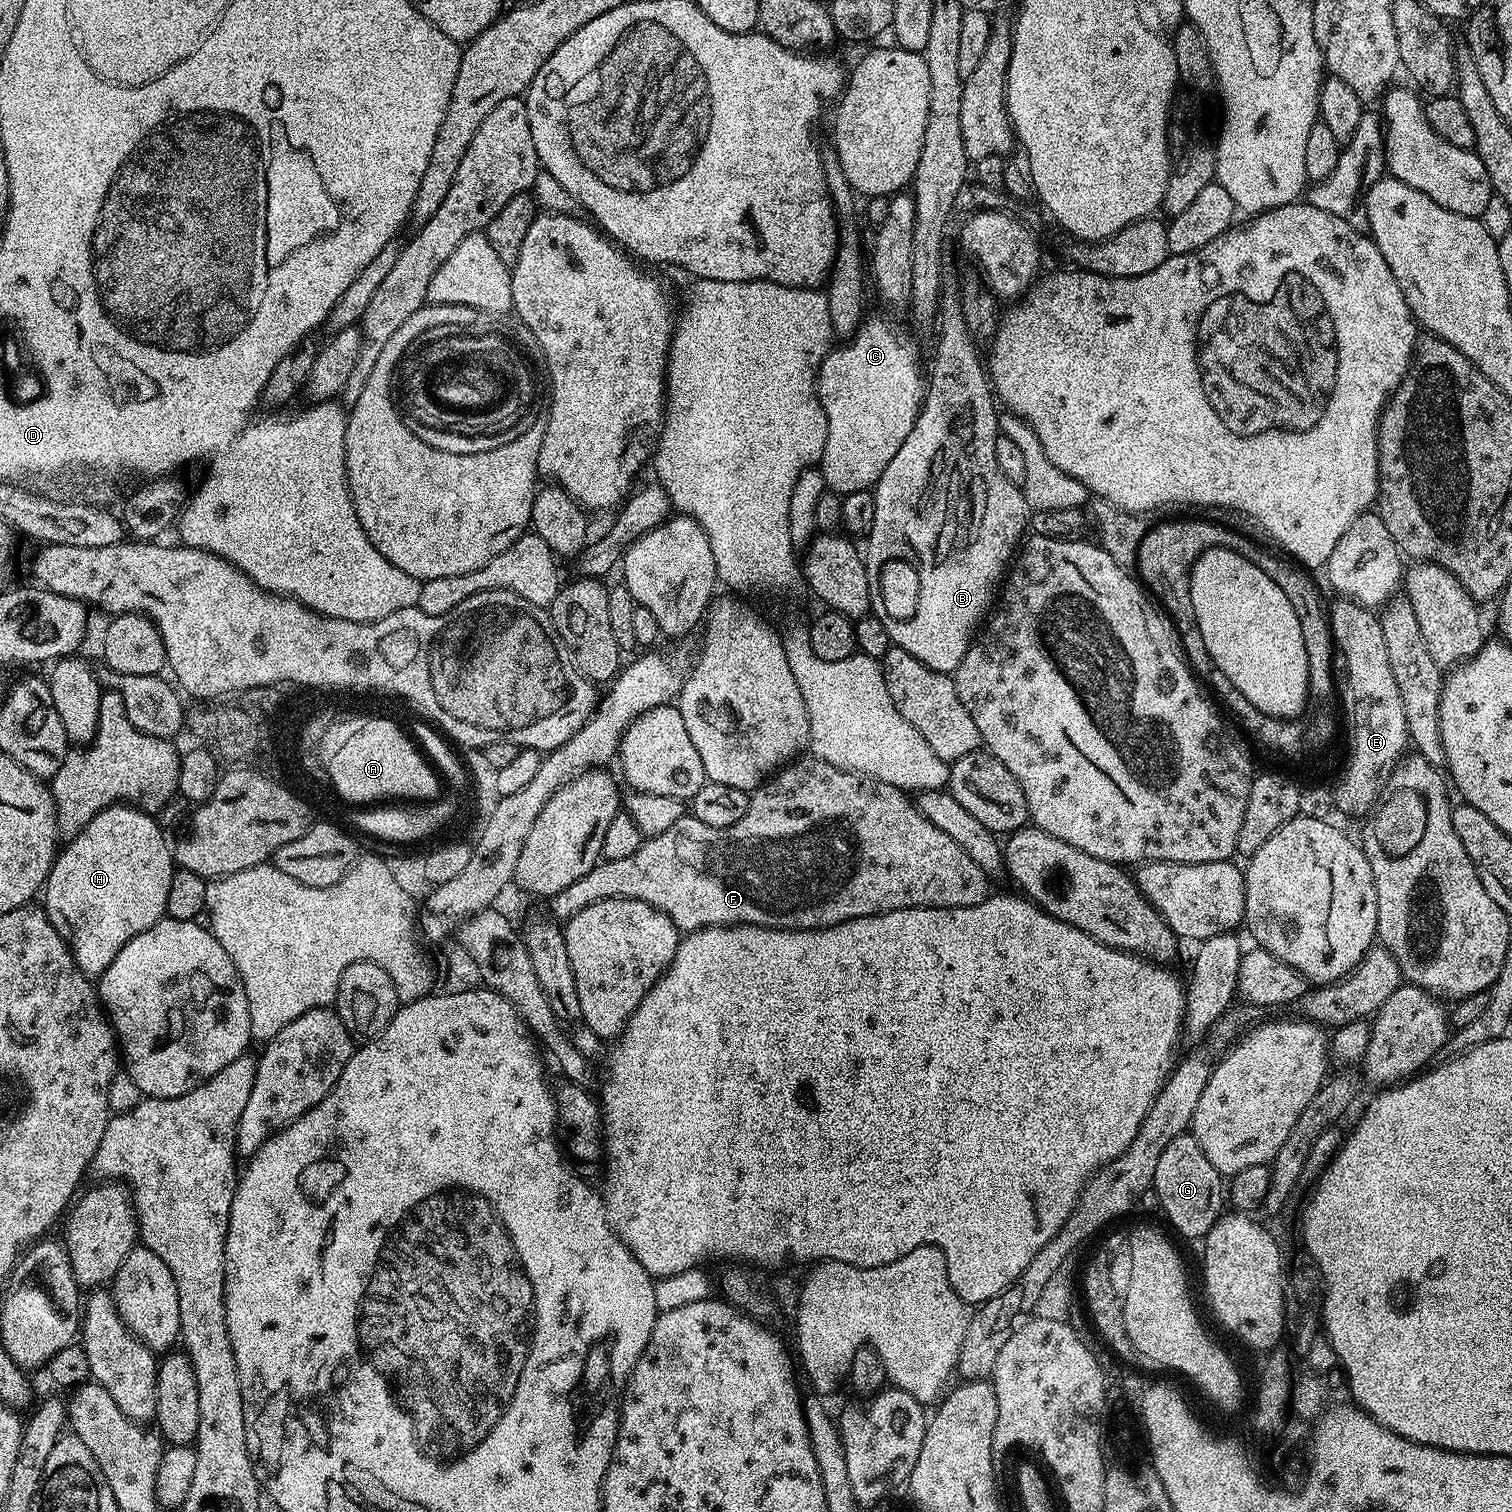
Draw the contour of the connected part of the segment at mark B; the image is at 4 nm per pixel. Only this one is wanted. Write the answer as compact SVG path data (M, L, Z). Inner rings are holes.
M945 291L941 295L938 309L939 324L940 341L936 344L936 361L932 364L932 376L930 372L926 380L924 405L920 408L914 430L910 430L910 434L906 434L906 442L902 442L898 454L894 454L894 458L890 458L890 466L886 466L886 470L882 470L882 478L878 478L878 482L874 486L872 492L874 504L873 526L866 537L868 549L865 547L862 555L864 557L864 568L868 571L870 602L872 603L871 615L877 616L882 622L882 626L886 626L886 634L892 640L893 645L906 650L906 654L918 658L918 662L922 662L930 670L952 674L955 673L956 667L962 662L962 658L977 635L982 621L989 615L990 609L997 599L998 589L1013 563L1014 553L1029 527L1030 509L1021 485L1010 482L1010 478L1006 478L1006 474L1002 474L1002 470L998 470L998 458L996 457L996 437L1000 426L1000 416L998 411L996 412L998 404L994 399L994 393L990 387L988 373L983 364L981 353L980 356L976 353L976 344L972 341L972 336L974 337L973 329L969 328L966 318L962 314L960 298L955 291Z

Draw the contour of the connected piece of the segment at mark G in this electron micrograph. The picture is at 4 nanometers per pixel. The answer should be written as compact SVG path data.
M1191 1134L1174 1138L1174 1142L1162 1150L1162 1158L1158 1158L1158 1170L1154 1170L1152 1187L1156 1188L1161 1199L1162 1216L1184 1236L1207 1236L1226 1208L1225 1177L1214 1170L1214 1166L1210 1166L1210 1158L1202 1154L1202 1146L1198 1146L1195 1136Z

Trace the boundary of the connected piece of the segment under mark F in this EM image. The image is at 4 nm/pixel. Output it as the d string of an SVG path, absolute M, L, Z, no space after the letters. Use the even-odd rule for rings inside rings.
M815 758L797 759L787 766L781 767L771 778L764 780L761 786L755 789L748 797L748 809L734 826L725 828L715 828L706 826L706 822L698 822L691 814L686 814L670 826L670 830L662 830L662 834L647 837L634 854L629 854L627 858L617 860L601 859L578 882L570 882L566 890L559 892L557 896L551 897L551 915L557 921L567 922L571 916L578 914L586 906L590 906L599 900L609 900L610 898L630 898L638 902L646 902L658 910L665 912L674 922L674 926L679 928L681 933L697 932L699 928L723 928L734 924L753 924L763 928L829 928L835 924L841 924L847 920L853 920L859 916L879 916L881 912L893 912L899 908L965 908L974 906L982 902L990 894L989 877L950 838L947 834L942 834L934 822L930 822L914 807L913 801L901 789L890 786L881 780L875 780L869 776L859 776L856 772L847 772L838 766L830 766L830 762Z

